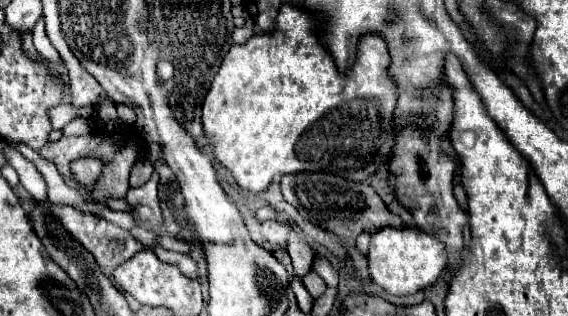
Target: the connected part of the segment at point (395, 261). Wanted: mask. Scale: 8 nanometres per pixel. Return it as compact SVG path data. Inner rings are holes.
M417 226L407 228L383 228L371 236L369 246L369 276L375 284L379 284L385 292L393 296L411 296L419 290L425 290L437 282L447 260L445 246L437 244L429 234L421 232Z

